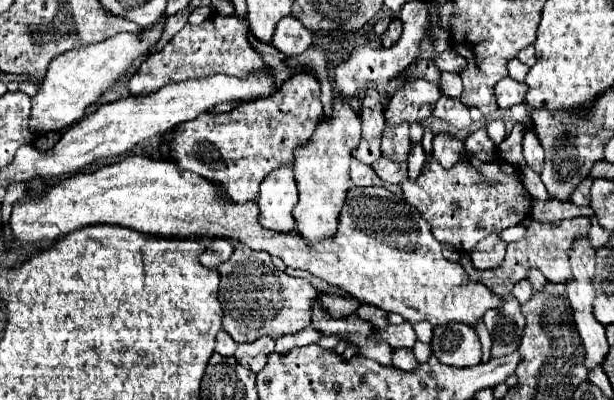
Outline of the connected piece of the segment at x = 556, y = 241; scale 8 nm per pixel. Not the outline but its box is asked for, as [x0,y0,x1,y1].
[459,217,591,299]

